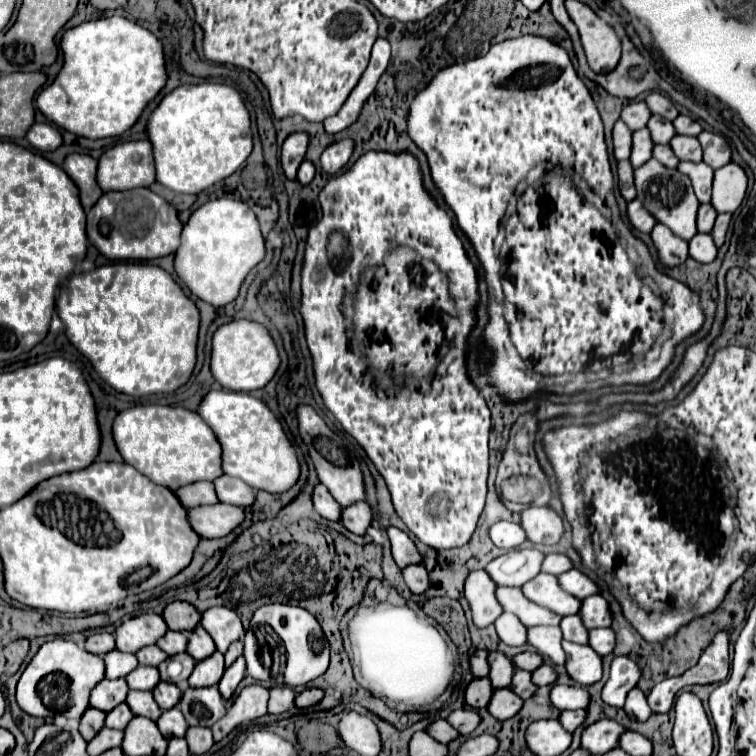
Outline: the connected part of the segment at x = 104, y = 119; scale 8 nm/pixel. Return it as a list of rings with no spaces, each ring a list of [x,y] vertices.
[[[121,16],[99,18],[63,30],[59,50],[63,54],[63,66],[57,72],[55,80],[39,90],[39,94],[35,96],[35,106],[57,128],[83,138],[111,138],[129,130],[139,118],[141,110],[147,106],[147,102],[157,96],[167,80],[161,42],[147,28]]]

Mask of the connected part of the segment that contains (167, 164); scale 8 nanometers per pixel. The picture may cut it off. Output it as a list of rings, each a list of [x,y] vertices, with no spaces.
[[[215,82],[177,86],[175,90],[165,94],[157,104],[157,108],[149,114],[145,130],[153,146],[155,180],[165,188],[181,194],[199,194],[201,190],[207,190],[215,182],[227,178],[229,174],[233,174],[243,166],[253,148],[251,120],[239,92],[227,84],[215,84]]]

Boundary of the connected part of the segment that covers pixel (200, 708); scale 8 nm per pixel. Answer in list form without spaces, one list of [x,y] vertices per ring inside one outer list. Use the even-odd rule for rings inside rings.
[[[217,686],[211,688],[181,688],[183,696],[177,708],[183,712],[189,726],[213,726],[227,710],[225,700],[221,698]]]

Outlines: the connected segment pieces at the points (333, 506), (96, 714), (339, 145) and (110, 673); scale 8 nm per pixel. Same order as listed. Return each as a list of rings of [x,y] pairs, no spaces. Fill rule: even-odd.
[[[317,484],[313,488],[313,494],[311,494],[311,502],[313,502],[313,508],[327,520],[339,520],[339,514],[341,514],[341,506],[333,500],[333,496],[327,492],[327,488],[323,484]]]
[[[87,708],[87,712],[83,712],[79,720],[81,736],[85,740],[91,740],[103,728],[103,720],[105,720],[105,712],[99,712],[97,708]]]
[[[339,140],[331,146],[327,146],[321,154],[321,170],[327,174],[335,174],[339,168],[343,168],[353,152],[353,140]]]
[[[119,650],[107,652],[107,656],[103,656],[103,660],[105,660],[105,678],[109,678],[109,680],[123,678],[133,668],[137,668],[137,658],[133,654],[125,654]]]

